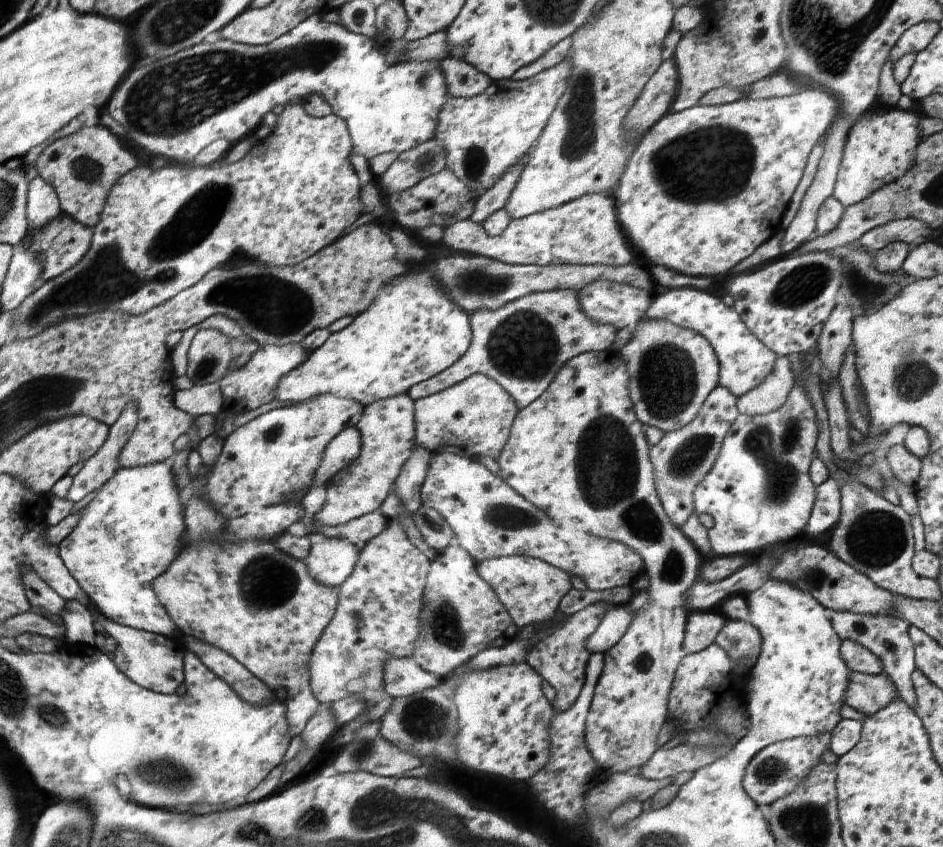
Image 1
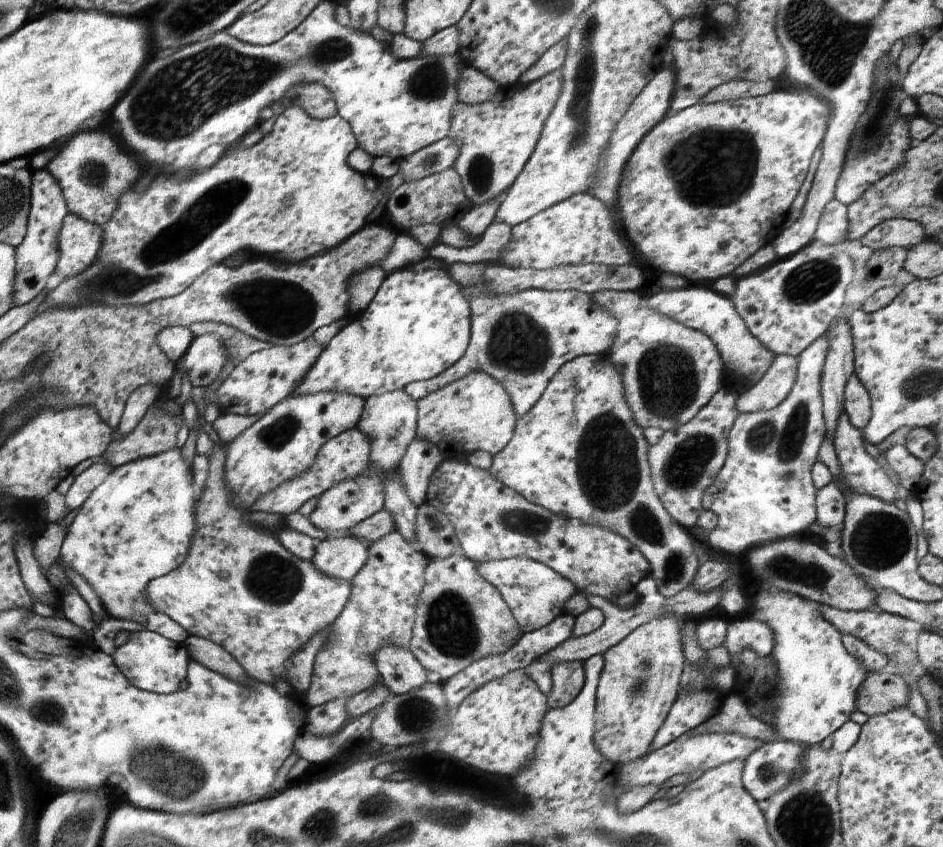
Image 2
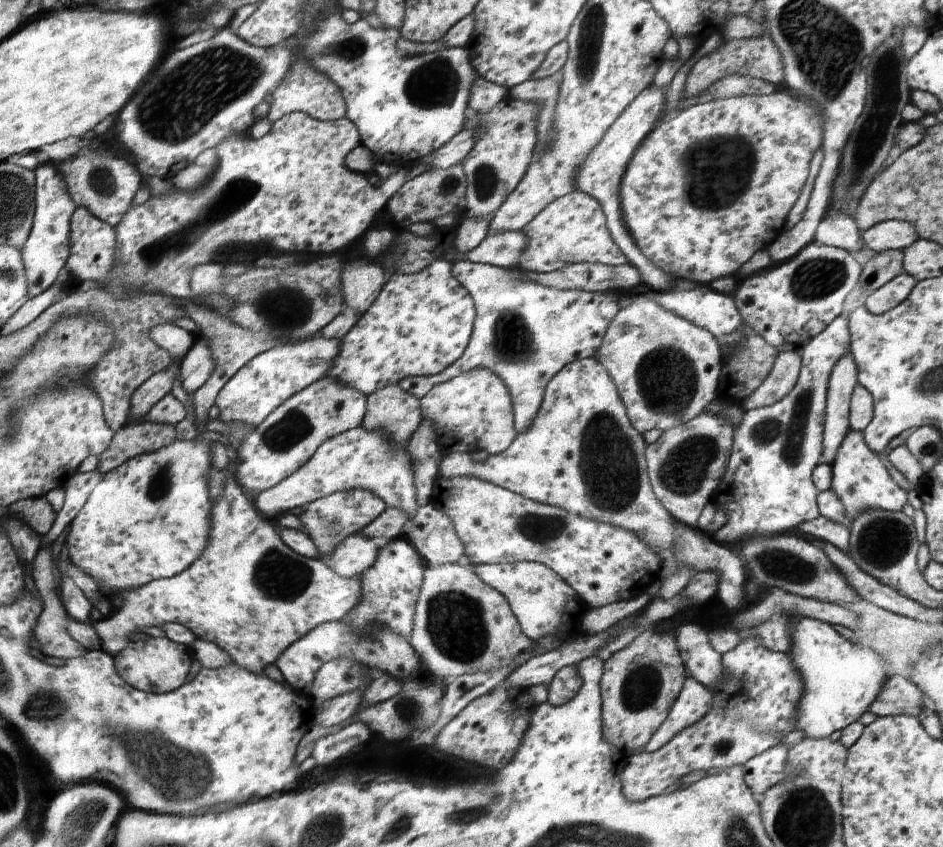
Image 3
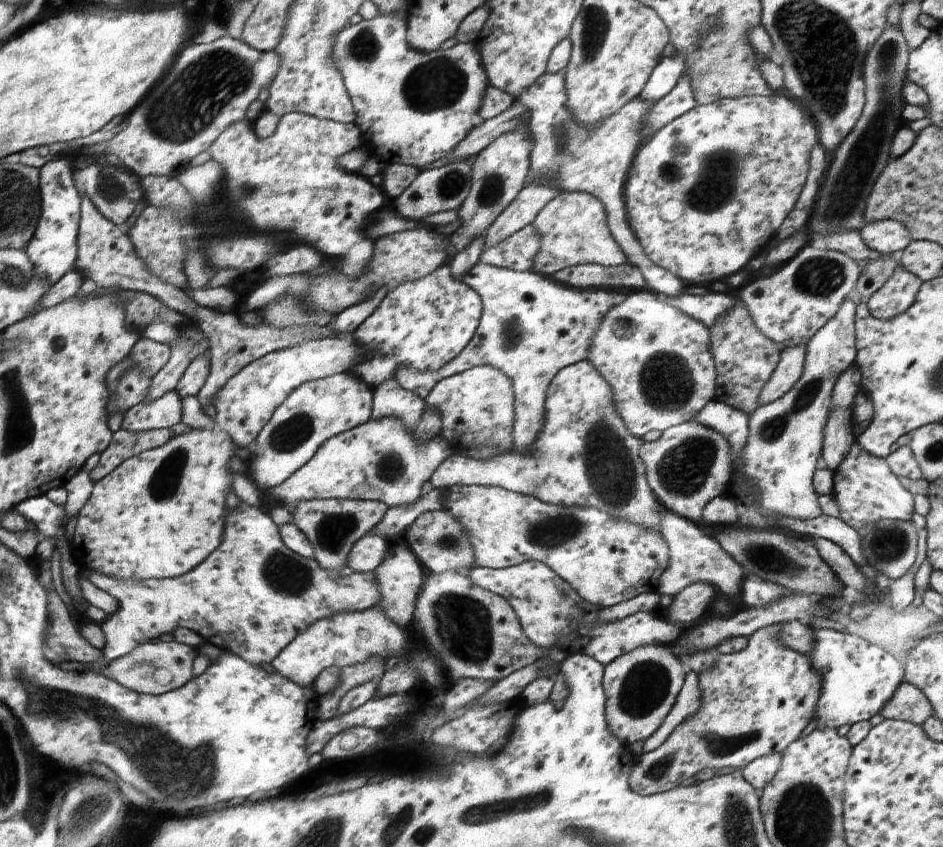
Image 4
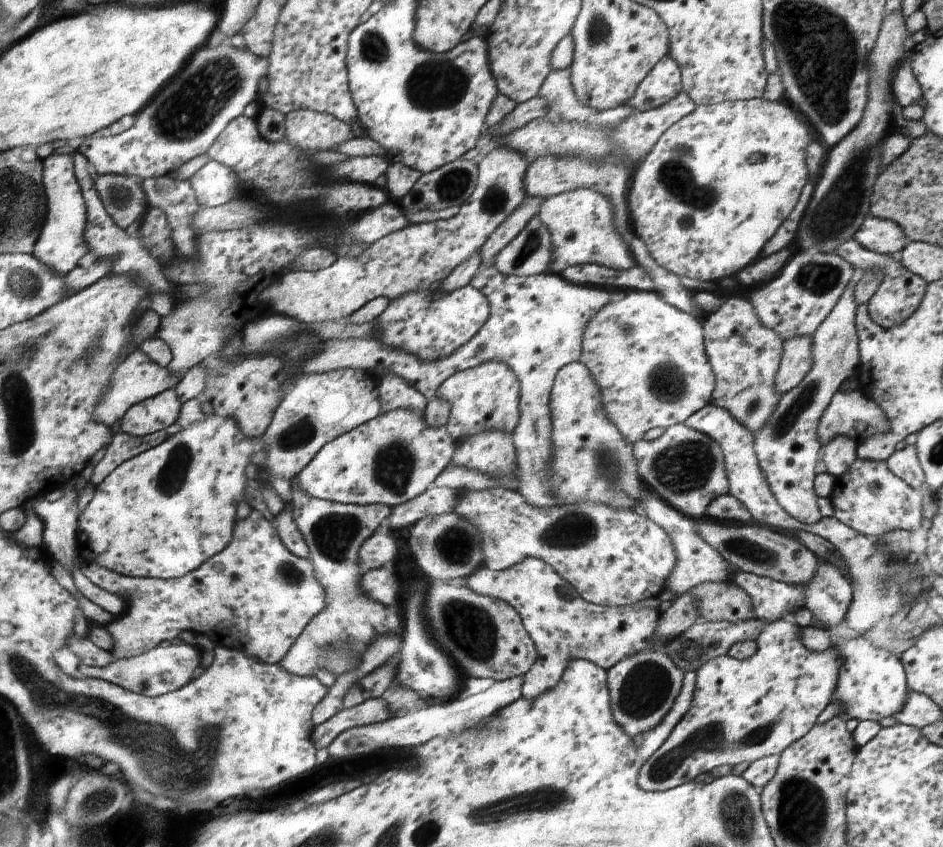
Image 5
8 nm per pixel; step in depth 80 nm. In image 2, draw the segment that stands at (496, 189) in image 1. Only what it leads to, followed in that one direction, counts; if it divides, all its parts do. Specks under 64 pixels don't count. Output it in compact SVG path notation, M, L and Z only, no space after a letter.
M506 192L500 197L494 197L493 201L486 201L484 205L471 206L470 211L462 216L457 225L471 237L481 237L497 216L505 194Z

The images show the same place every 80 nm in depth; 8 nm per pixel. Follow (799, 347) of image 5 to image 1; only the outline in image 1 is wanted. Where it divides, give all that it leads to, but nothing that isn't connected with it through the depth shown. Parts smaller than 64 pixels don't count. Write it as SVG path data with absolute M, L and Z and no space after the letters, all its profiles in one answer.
M778 357L768 376L756 388L737 398L739 414L765 415L778 410L786 402L795 380L790 359Z

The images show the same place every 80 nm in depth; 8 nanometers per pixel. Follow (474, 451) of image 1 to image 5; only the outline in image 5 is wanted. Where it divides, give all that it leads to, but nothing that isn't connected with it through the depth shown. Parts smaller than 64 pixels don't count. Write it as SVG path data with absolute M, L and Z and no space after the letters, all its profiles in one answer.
M496 361L457 372L444 380L438 389L437 398L444 398L449 404L449 420L445 426L453 440L461 443L492 429L512 435L521 416L520 386L521 383L511 368Z

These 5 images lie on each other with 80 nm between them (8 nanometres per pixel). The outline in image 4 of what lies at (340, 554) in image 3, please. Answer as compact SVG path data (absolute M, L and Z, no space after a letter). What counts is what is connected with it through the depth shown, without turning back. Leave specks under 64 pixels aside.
M366 533L362 542L358 542L358 550L354 550L354 558L350 558L352 573L373 573L388 554L390 541L384 540L379 534Z

